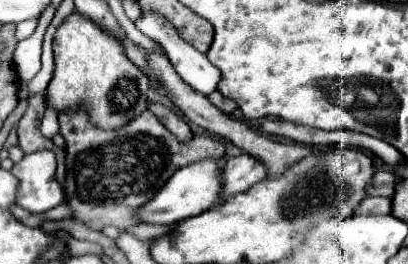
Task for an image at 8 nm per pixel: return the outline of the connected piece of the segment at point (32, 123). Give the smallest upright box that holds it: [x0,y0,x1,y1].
[19,93,65,179]

